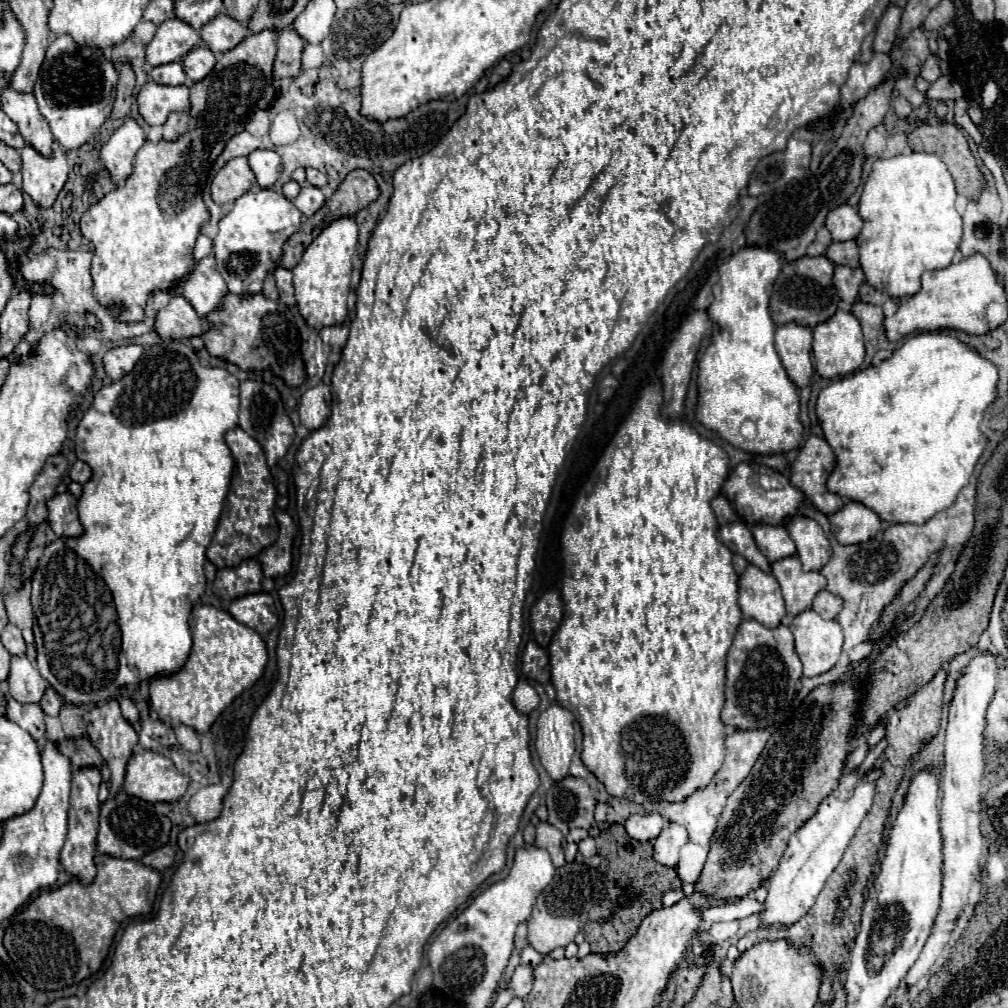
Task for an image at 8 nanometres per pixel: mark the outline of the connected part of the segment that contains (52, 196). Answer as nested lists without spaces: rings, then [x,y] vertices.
[[[54,143],[52,157],[40,157],[32,147],[26,145],[22,149],[22,177],[22,191],[32,197],[34,205],[44,209],[52,207],[68,177],[66,155],[62,153],[60,145]]]

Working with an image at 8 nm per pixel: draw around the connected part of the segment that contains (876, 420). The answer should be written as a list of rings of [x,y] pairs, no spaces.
[[[948,331],[918,333],[904,341],[890,359],[834,381],[818,395],[816,413],[824,437],[836,455],[836,469],[828,479],[828,489],[844,499],[864,503],[888,523],[924,523],[938,511],[948,509],[988,447],[988,437],[980,431],[984,411],[998,397],[998,367],[974,347],[962,343]]]

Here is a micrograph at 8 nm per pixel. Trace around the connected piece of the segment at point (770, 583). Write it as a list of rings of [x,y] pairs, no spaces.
[[[750,565],[738,581],[738,605],[746,619],[754,619],[764,627],[778,627],[786,615],[784,597],[778,581]]]

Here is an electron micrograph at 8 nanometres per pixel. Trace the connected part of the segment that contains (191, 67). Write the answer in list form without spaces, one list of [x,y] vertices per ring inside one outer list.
[[[198,45],[196,49],[188,51],[182,57],[182,67],[190,81],[204,79],[212,71],[214,63],[216,63],[216,55],[206,45]]]

